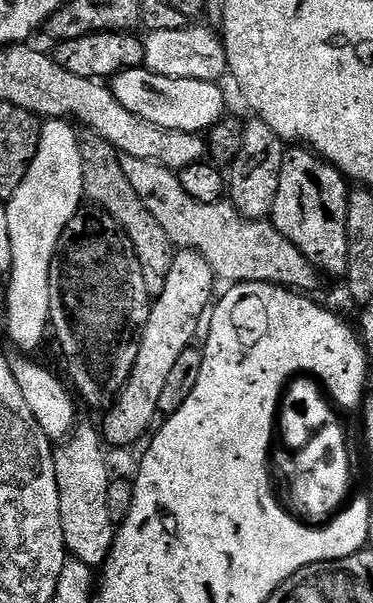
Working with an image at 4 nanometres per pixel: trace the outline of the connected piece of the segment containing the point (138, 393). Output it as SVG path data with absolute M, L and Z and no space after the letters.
M180 250L176 254L169 269L169 277L166 278L165 289L152 302L149 321L143 326L137 365L122 393L104 414L108 415L103 419L103 427L101 423L101 435L106 442L108 439L115 447L131 447L143 434L146 436L152 430L151 422L159 415L159 402L165 381L181 353L185 353L185 349L196 342L198 323L212 306L211 294L215 286L215 274L205 257L195 251Z

